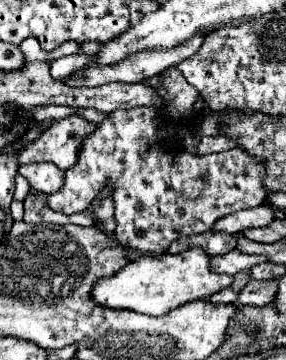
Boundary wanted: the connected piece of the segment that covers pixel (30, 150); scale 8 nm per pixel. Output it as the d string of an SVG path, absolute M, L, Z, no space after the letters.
M70 116L64 120L56 120L50 128L46 128L36 140L18 150L18 164L28 162L54 162L58 168L68 170L76 164L76 154L84 134L92 132L96 126L80 116Z

